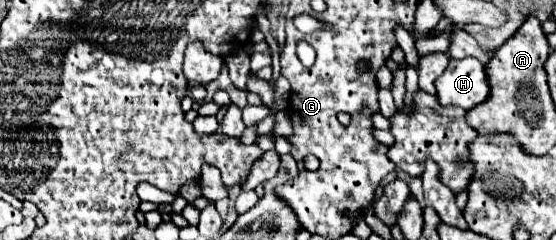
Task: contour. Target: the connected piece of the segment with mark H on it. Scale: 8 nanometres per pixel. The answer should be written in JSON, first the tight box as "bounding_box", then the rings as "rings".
{"bounding_box":[435,57,489,111],"rings":[[[475,57],[451,59],[443,75],[435,81],[437,99],[443,107],[455,105],[465,111],[483,103],[489,97],[483,63]]]}

